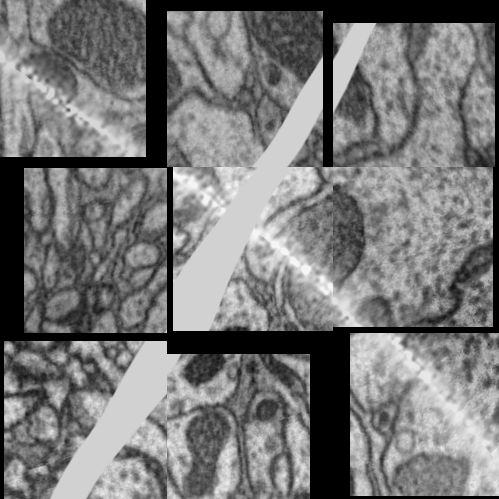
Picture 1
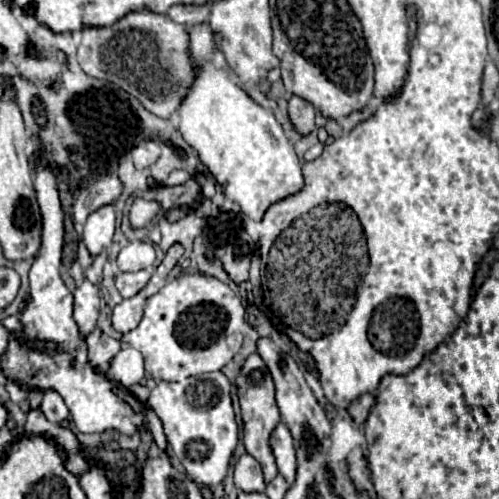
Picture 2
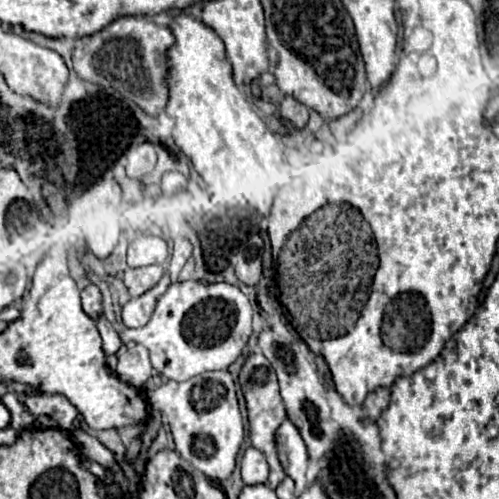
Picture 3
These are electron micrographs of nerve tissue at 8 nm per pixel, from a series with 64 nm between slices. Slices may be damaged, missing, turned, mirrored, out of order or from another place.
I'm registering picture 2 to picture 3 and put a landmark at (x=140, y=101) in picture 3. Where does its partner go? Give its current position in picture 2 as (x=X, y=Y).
(x=148, y=98)

